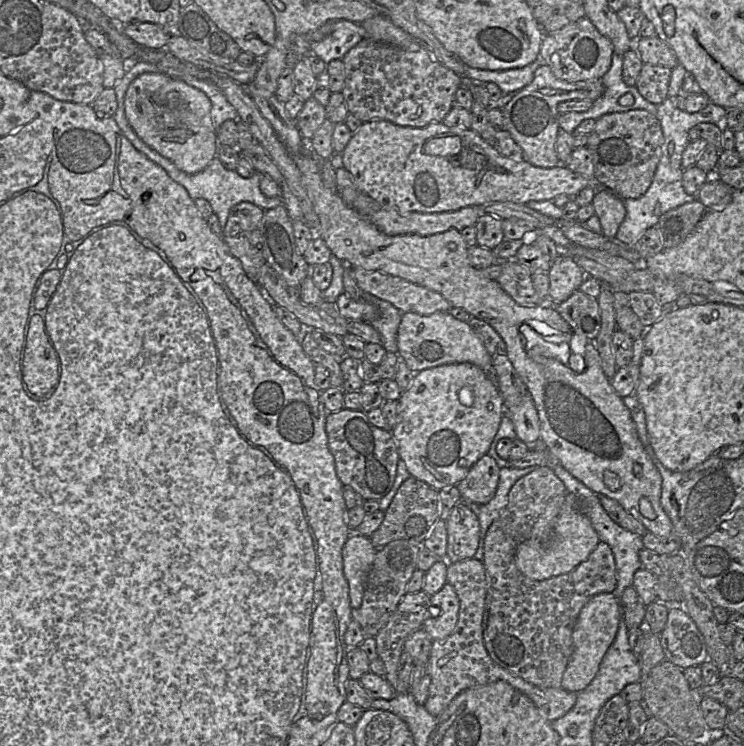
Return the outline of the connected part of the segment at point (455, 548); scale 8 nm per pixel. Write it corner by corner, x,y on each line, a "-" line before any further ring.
462,501
457,503
445,520
449,563
473,558
480,541
480,524
477,515

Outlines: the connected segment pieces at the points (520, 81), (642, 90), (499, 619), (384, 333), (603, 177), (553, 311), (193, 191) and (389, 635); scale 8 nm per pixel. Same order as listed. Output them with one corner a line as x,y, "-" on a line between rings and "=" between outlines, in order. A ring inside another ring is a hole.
539,56
535,61
524,67
502,71
472,69
472,67
469,67
468,73
465,73
464,77
480,84
494,82
504,94
519,91
530,84
534,78
536,69
543,64
544,61
=
643,63
635,87
645,100
659,105
668,97
670,76
669,68
=
538,466
532,472
524,475
519,478
514,485
511,487
508,493
508,502
507,505
502,509
499,516
492,522
490,525
487,534
484,538
484,557
483,564
485,567
485,575
486,575
486,603
485,603
485,611
483,616
483,636
485,647
492,658
492,660
508,671
509,673
522,678
528,683
531,683
539,688
560,688
562,685
562,678
564,672
567,668
567,665
570,661
571,655
573,653
573,629
577,618
584,607
584,605
595,595
600,593
612,593
617,586
617,570
616,563
614,559
613,552
610,546
600,541
596,548
592,551
592,553
588,556
588,558
581,562
575,569
566,574
561,574
558,576
554,576
545,580
532,580
525,576
516,566
515,563
515,553
519,544
525,541
541,541
541,542
549,542
552,537
554,525
556,519
561,510
562,504
565,500
567,489
563,482
555,475
553,468
551,466
=
362,292
362,300
371,303
377,310
377,317
369,322
381,338
381,344
387,352
397,353
397,331
402,312
388,301
=
636,109
601,116
589,134
586,147
592,154
594,184
605,187
621,199
637,199
649,188
664,142
660,123
655,115
=
295,154
293,157
301,173
307,195
319,218
320,226
316,236
324,240
333,256
350,267
361,267
371,272
394,275
434,290
440,293
452,307
463,308
473,317
490,324
504,340
506,355
534,401
539,416
540,440
545,444
550,457
597,495
607,496
617,501
628,513
640,521
647,531
658,537
668,537
673,532
673,524
660,502
662,476
645,451
623,398
616,393
610,379
604,374
601,357
595,343
588,342
586,345
585,370
581,373
573,371
569,365
564,365
553,356
547,355
548,349
544,344
543,346
536,345
527,351
520,332
520,326
523,323
528,323
533,327
536,327
536,324
547,324
562,333
570,332
569,324
554,305
542,303
524,306
517,303
496,280
483,276
481,271
472,265
469,259
469,247
457,229
449,229
429,236
386,235
349,207
336,190
325,186
320,174
319,159
315,154
=
133,61
128,64
126,74
124,75
122,80
113,88
115,90
117,98
117,110
113,117
123,134
138,151
140,151
150,160
161,166
174,181
181,184
187,190
188,194
193,200
197,198
203,198
207,200
212,207
213,213
217,215
222,229
227,222
230,209
240,202
250,202
263,210
268,210
283,205
283,201
280,196
270,198
265,196
261,192
259,184
262,176
264,175
257,171
254,173
253,176
249,178
243,178
235,170
225,169
220,160
215,157
203,170
194,174
189,174
181,171
170,160
147,146
137,136
137,134
129,124
128,119
125,115
124,105
125,94
130,83
144,73
160,73
160,71
154,64
151,64
149,62
=
423,590
406,593
395,612
375,636
378,658
385,665
385,679
399,693
408,693
398,677
398,664
406,639
430,617
430,596

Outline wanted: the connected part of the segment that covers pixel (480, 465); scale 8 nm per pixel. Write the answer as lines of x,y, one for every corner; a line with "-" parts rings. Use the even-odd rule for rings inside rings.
488,454
481,457
456,486
462,500
477,504
488,503
495,495
500,467

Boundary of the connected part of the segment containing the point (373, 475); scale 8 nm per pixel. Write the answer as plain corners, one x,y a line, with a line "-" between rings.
347,408
329,413
325,430
336,473
343,486
351,487
364,500
380,500
385,496
393,486
400,459
391,430
373,426
361,409

